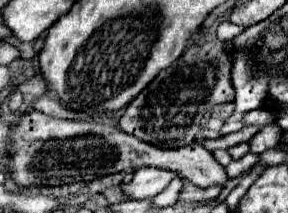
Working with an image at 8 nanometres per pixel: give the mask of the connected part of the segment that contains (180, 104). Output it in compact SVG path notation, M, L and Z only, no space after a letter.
M219 40L189 46L183 58L167 70L161 70L155 80L131 100L125 116L119 120L119 126L127 134L161 148L191 144L199 132L205 110L219 102L231 102L235 94L227 80L227 60L223 60L223 52L219 52L219 48L223 48L223 42Z

